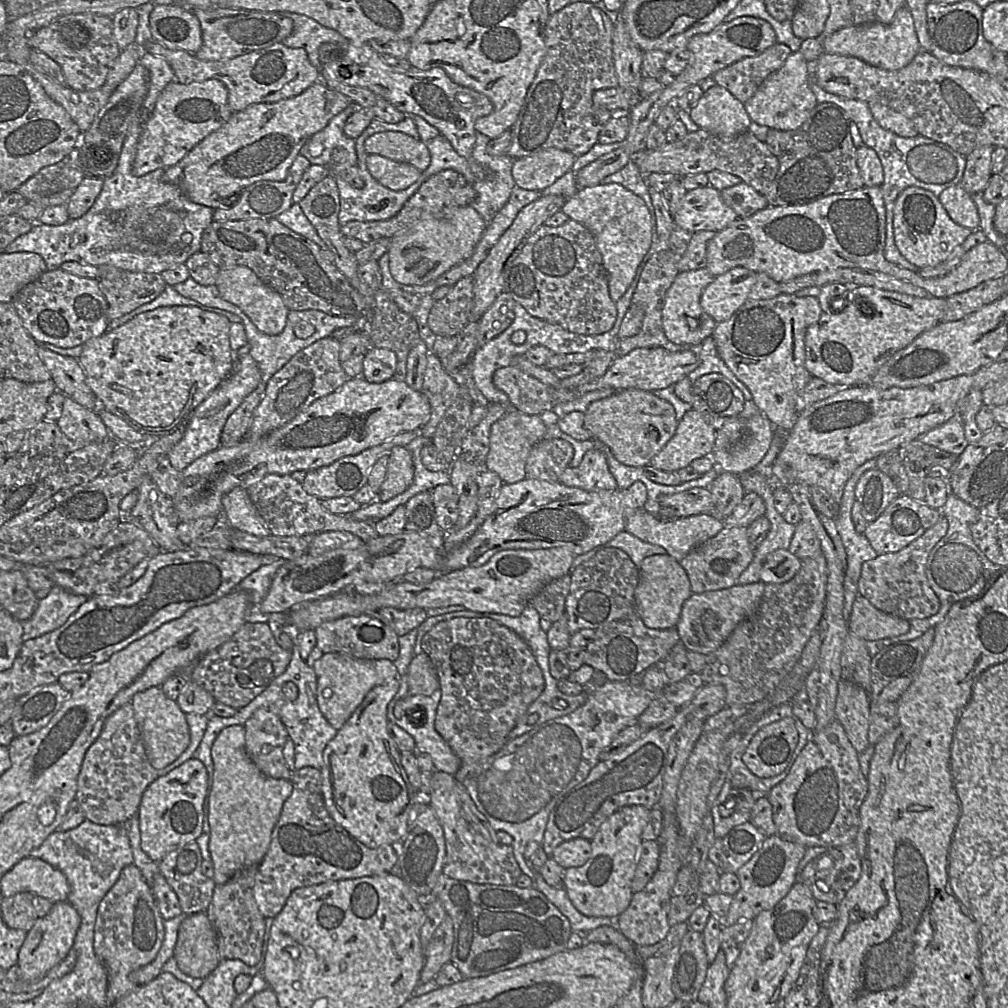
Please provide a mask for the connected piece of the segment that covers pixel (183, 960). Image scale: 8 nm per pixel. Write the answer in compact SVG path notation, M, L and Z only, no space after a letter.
M205 912L187 915L174 949L179 969L194 978L206 978L221 962L215 929Z

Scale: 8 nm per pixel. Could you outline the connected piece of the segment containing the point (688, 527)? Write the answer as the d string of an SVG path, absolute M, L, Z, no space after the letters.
M643 508L633 512L625 523L627 532L642 541L663 547L668 555L679 562L694 548L718 534L723 528L723 521L717 520L709 514L691 515L676 519L659 519Z

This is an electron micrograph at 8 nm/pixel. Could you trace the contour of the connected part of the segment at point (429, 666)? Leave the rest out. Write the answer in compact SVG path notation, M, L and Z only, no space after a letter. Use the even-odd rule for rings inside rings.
M424 652L412 658L406 674L408 695L430 696L439 689L436 669Z

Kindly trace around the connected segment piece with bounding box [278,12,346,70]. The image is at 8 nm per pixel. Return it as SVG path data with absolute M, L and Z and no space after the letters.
M278 12L290 18L294 23L292 33L283 40L283 44L290 48L303 48L312 65L320 70L319 48L324 43L346 41L337 31L326 28L314 19L299 13Z

